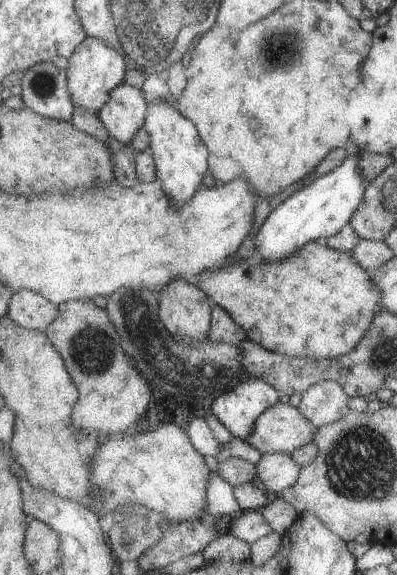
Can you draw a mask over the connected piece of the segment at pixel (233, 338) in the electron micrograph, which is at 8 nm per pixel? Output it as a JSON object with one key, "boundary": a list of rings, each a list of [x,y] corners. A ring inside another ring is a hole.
{"boundary":[[[214,304],[212,307],[212,327],[210,339],[218,343],[240,345],[248,338],[246,329],[231,316],[227,309]]]}

